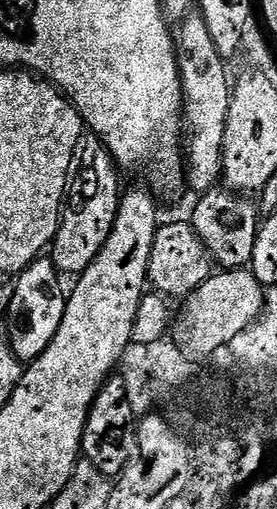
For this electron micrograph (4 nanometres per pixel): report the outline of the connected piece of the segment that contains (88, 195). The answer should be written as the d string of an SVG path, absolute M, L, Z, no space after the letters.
M85 136L76 149L74 169L68 179L66 201L60 215L60 227L52 239L52 262L64 274L78 276L102 252L110 232L114 228L116 213L120 211L122 185L112 153L95 136Z

